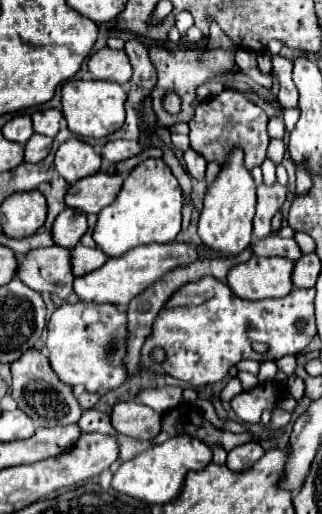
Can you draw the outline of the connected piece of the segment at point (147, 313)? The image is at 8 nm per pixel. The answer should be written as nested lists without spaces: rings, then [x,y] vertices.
[[[247,247],[241,255],[237,255],[237,257],[221,257],[221,259],[211,259],[211,261],[193,261],[193,263],[189,263],[189,265],[181,265],[181,267],[175,267],[173,271],[169,271],[169,273],[165,273],[159,281],[155,281],[151,287],[147,287],[143,293],[139,293],[137,297],[133,297],[131,299],[131,303],[129,303],[129,309],[127,309],[127,329],[131,329],[131,337],[127,339],[127,361],[123,361],[125,365],[127,365],[127,373],[131,373],[131,377],[139,371],[139,351],[141,351],[141,345],[143,345],[143,341],[147,339],[147,333],[151,333],[151,325],[153,325],[153,321],[155,321],[155,317],[157,317],[157,313],[159,313],[159,309],[165,305],[165,301],[179,289],[179,285],[185,285],[185,281],[195,281],[195,279],[199,279],[201,275],[203,275],[203,271],[207,271],[207,275],[211,275],[211,277],[217,277],[217,279],[221,279],[221,281],[225,281],[227,279],[227,273],[229,273],[229,269],[231,267],[235,267],[237,263],[241,263],[241,261],[247,261],[249,257],[251,257],[253,253],[251,253],[251,247]]]

